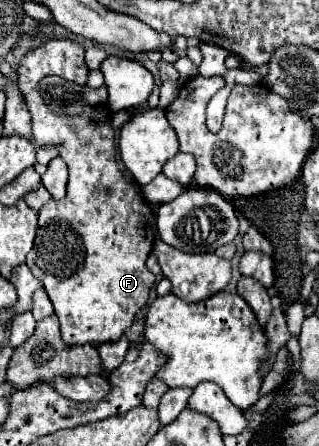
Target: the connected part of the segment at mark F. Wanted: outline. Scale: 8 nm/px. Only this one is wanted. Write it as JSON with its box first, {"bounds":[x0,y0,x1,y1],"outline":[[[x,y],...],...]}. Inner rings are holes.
{"bounds":[17,40,157,346],"outline":[[[49,40],[21,60],[17,74],[19,90],[33,116],[35,140],[55,144],[59,156],[69,164],[67,196],[63,202],[51,200],[39,210],[39,230],[33,250],[27,254],[27,266],[43,282],[67,346],[117,342],[145,306],[155,282],[155,274],[145,266],[157,238],[153,208],[141,196],[141,188],[133,180],[127,182],[117,166],[115,136],[109,128],[111,116],[105,106],[87,108],[83,116],[61,118],[43,104],[39,80],[47,74],[85,84],[89,70],[79,44],[71,40]]]}

